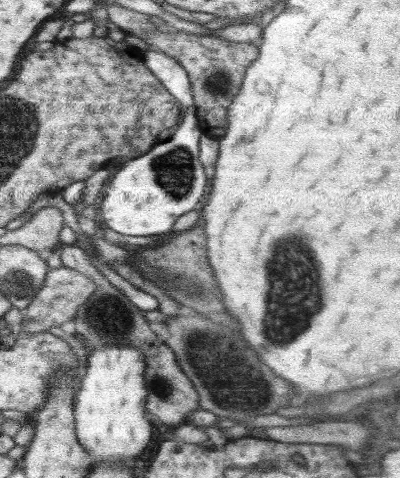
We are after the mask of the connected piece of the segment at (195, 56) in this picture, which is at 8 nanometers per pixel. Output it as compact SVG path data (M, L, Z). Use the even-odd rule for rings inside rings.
M156 30L144 35L144 42L156 50L168 54L186 70L191 87L193 104L198 109L198 122L204 135L220 139L228 128L227 108L238 95L242 87L246 69L258 57L258 45L255 42L244 43L220 39L212 35L194 35L187 33L163 33Z

